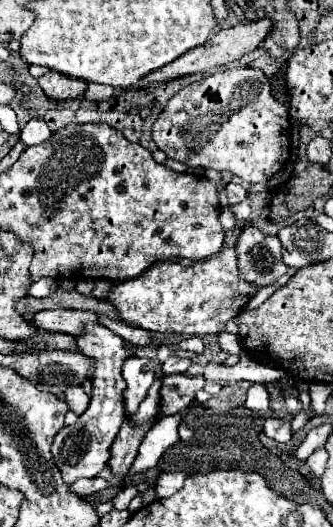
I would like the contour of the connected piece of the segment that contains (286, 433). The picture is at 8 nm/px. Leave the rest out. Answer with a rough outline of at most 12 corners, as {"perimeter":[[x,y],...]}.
{"perimeter":[[267,418],[263,432],[275,442],[291,440],[291,422]]}

